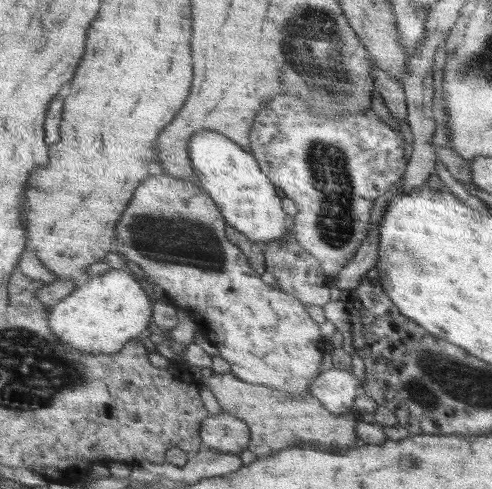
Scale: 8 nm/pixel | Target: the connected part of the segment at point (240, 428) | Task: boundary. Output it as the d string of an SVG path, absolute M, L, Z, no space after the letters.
M223 411L205 420L201 428L204 450L217 450L240 454L247 449L251 439L249 426L242 417Z

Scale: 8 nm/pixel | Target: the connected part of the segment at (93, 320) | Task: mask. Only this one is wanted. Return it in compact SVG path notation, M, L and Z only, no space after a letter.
M124 269L90 278L52 308L50 326L66 344L92 354L113 355L148 329L155 312L152 296Z

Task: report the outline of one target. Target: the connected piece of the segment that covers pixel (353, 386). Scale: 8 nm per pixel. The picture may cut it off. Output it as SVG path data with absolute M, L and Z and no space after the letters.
M332 367L309 384L309 394L315 396L331 413L355 412L354 398L362 382L352 371Z

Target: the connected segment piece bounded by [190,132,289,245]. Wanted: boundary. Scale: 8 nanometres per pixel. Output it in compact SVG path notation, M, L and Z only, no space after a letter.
M218 132L196 134L191 148L193 167L197 170L200 186L217 201L229 226L238 228L250 240L262 245L281 240L287 232L288 218L280 202L273 181L262 172L255 156L242 150L240 144Z

